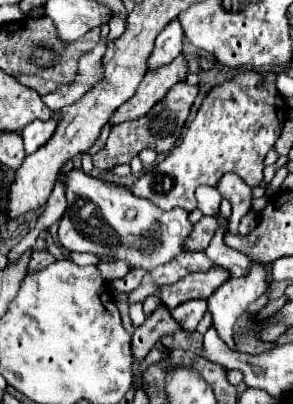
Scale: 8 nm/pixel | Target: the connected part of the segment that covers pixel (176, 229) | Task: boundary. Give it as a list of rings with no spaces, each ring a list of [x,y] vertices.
[[[72,169],[60,175],[66,185],[66,213],[60,219],[58,239],[68,251],[88,251],[98,257],[110,255],[122,259],[130,267],[152,269],[168,263],[182,253],[182,243],[192,231],[188,213],[184,209],[162,211],[154,203],[134,197],[128,189],[104,183],[96,177],[84,175],[82,169]]]

